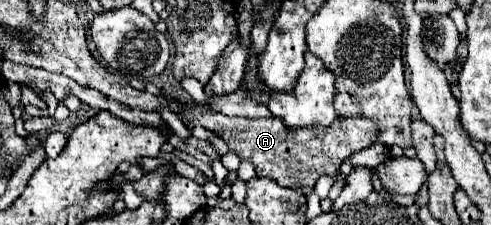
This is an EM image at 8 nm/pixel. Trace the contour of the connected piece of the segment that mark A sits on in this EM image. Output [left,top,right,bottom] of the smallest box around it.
[178,103,374,195]

